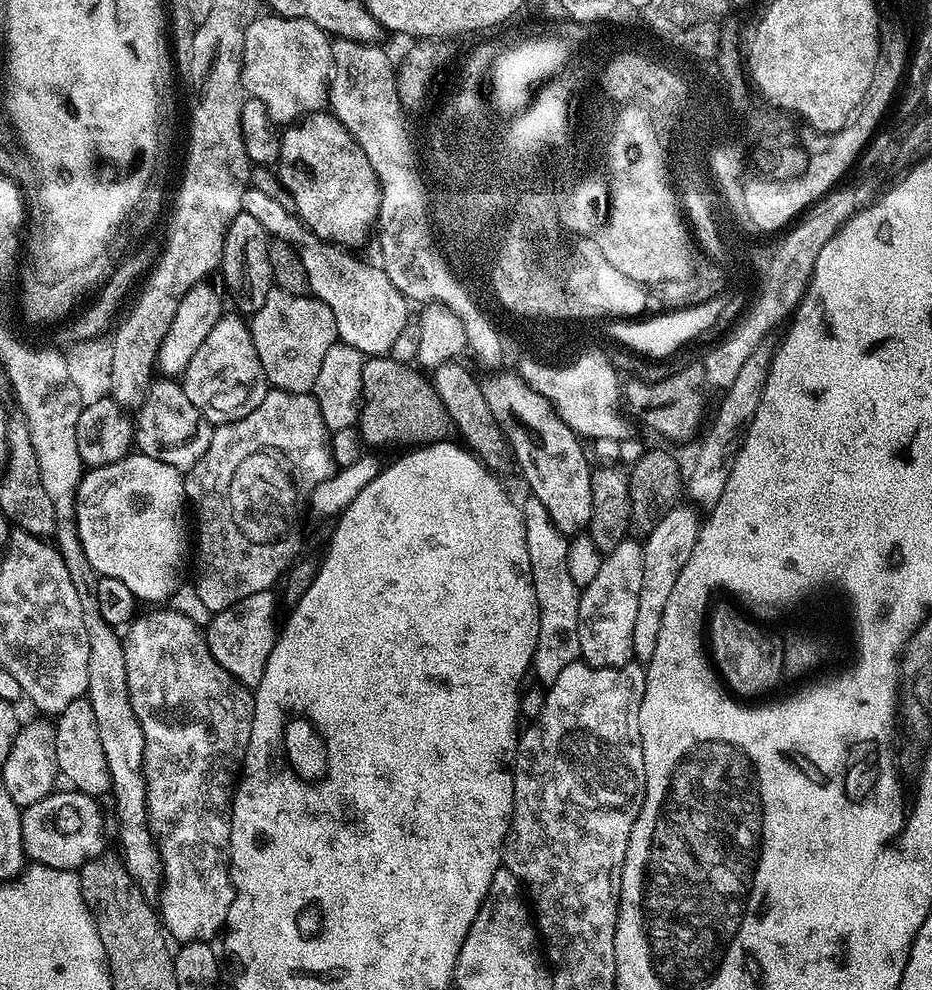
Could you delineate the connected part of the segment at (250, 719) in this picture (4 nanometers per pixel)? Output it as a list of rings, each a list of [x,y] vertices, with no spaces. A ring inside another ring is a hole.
[[[152,612],[149,616],[141,615],[131,625],[132,633],[124,640],[126,654],[126,680],[130,686],[130,700],[134,712],[138,714],[138,722],[144,735],[144,776],[148,782],[148,817],[154,835],[160,845],[160,857],[164,862],[164,879],[162,897],[164,896],[164,912],[162,908],[162,924],[167,935],[180,944],[189,944],[195,940],[211,941],[212,936],[219,937],[227,925],[232,900],[236,897],[236,887],[232,885],[231,856],[229,854],[229,836],[232,829],[232,798],[236,795],[236,785],[242,775],[244,756],[250,746],[250,734],[254,722],[254,696],[244,685],[239,684],[233,676],[210,654],[208,637],[188,616],[180,612]]]

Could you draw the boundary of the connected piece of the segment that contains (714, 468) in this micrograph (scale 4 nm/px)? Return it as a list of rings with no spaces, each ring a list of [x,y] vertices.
[[[763,354],[757,355],[748,361],[748,364],[738,374],[736,381],[732,383],[731,388],[723,395],[724,405],[720,408],[720,413],[716,416],[716,422],[704,442],[704,449],[696,458],[696,465],[686,476],[686,492],[690,497],[698,500],[705,506],[711,506],[722,498],[722,490],[726,490],[726,482],[732,473],[732,464],[736,460],[736,453],[740,451],[740,445],[748,427],[752,425],[753,418],[756,417],[756,411],[762,398],[764,383],[768,377],[769,357]]]

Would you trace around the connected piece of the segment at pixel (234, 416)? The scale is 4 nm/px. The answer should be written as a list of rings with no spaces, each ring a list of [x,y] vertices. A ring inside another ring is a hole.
[[[221,315],[210,334],[206,334],[206,342],[202,342],[194,358],[190,358],[190,366],[186,366],[182,377],[186,398],[198,406],[200,413],[213,426],[246,418],[246,414],[262,406],[262,398],[266,398],[270,391],[262,362],[258,362],[258,350],[254,350],[251,327],[245,321],[243,324],[239,315],[231,315]]]

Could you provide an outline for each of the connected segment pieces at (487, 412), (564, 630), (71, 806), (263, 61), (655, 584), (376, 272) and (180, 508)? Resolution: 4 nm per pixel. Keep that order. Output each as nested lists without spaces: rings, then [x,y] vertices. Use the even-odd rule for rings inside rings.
[[[454,362],[441,365],[438,369],[438,380],[434,387],[441,406],[444,407],[444,415],[450,421],[455,430],[466,445],[467,451],[481,464],[488,467],[488,471],[497,477],[504,478],[508,471],[514,468],[514,449],[508,439],[505,425],[496,421],[496,412],[488,401],[482,385],[476,381],[476,376],[468,368],[463,368],[463,363]]]
[[[527,495],[520,505],[521,519],[526,526],[526,544],[530,555],[535,600],[539,606],[539,640],[532,668],[534,676],[536,672],[539,680],[537,683],[547,688],[554,684],[562,670],[566,670],[566,666],[581,659],[577,630],[580,588],[568,572],[569,539],[550,521],[546,506],[532,495]]]
[[[53,791],[51,795],[23,809],[22,840],[24,855],[29,861],[62,870],[79,870],[103,855],[104,816],[100,813],[97,797],[84,792]]]
[[[257,15],[246,26],[240,87],[266,106],[277,125],[288,126],[325,107],[332,71],[330,37],[309,20],[267,15]]]
[[[678,506],[654,526],[654,530],[643,541],[644,570],[642,572],[642,594],[638,600],[638,619],[634,622],[634,642],[632,655],[637,661],[646,662],[654,658],[654,650],[658,647],[658,634],[662,630],[662,616],[666,614],[666,602],[674,590],[674,582],[682,574],[686,562],[690,562],[690,554],[694,554],[694,546],[700,537],[702,516],[692,508]]]
[[[250,186],[243,192],[241,211],[251,214],[262,227],[268,232],[269,237],[285,241],[296,249],[299,257],[302,258],[302,266],[306,269],[308,289],[311,295],[317,300],[326,303],[330,308],[330,314],[334,314],[337,337],[343,343],[354,346],[359,352],[363,352],[365,357],[385,356],[392,352],[391,348],[400,340],[400,335],[404,332],[404,327],[408,324],[409,301],[405,299],[399,290],[390,282],[390,278],[384,273],[380,266],[375,263],[367,264],[364,260],[359,260],[356,256],[351,256],[351,251],[343,250],[329,241],[320,240],[314,233],[305,227],[302,220],[295,216],[295,213],[285,204],[285,206],[266,191]]]
[[[129,454],[113,464],[88,468],[81,478],[81,485],[82,494],[96,492],[102,502],[108,504],[102,512],[94,512],[94,518],[88,518],[88,514],[84,516],[84,512],[76,512],[78,538],[97,577],[118,578],[118,582],[126,585],[140,602],[164,600],[174,595],[184,572],[184,555],[190,552],[190,528],[184,525],[186,497],[181,469],[166,466],[166,462],[158,462],[158,458]]]

